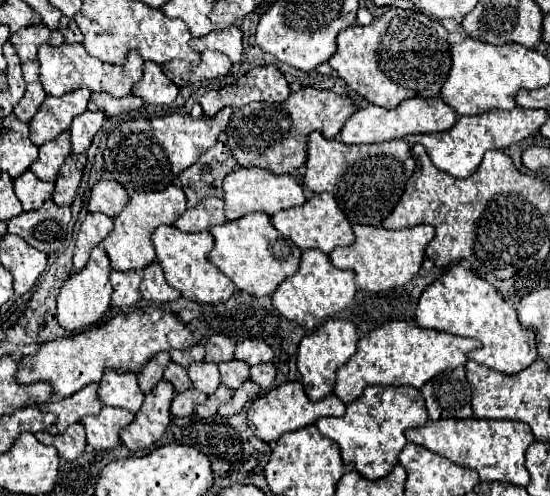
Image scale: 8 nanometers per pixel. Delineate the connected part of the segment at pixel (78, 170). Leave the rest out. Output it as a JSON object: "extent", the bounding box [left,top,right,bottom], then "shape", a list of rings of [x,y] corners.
{"extent":[53,155,87,205],"shape":[[[69,155],[69,159],[63,163],[57,181],[55,181],[55,193],[53,201],[57,205],[71,205],[77,197],[77,189],[83,177],[83,167],[87,163],[85,155]]]}

